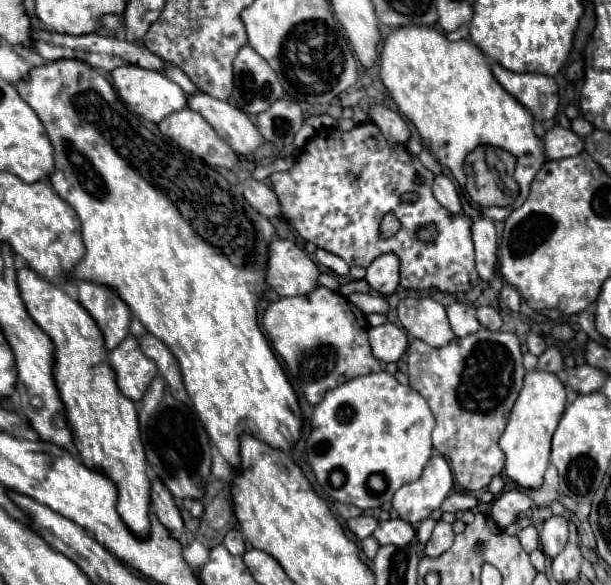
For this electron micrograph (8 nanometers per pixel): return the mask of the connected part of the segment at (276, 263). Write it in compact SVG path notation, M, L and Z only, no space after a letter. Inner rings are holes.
M277 238L269 244L269 264L267 264L267 286L279 296L301 296L309 294L319 286L319 270L315 262L297 248L295 242Z

